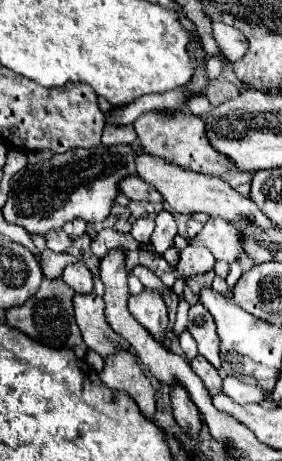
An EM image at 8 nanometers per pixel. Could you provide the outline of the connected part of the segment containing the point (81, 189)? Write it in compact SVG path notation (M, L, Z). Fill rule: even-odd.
M138 144L134 146L96 146L96 148L72 148L64 154L54 154L46 162L38 162L32 166L26 166L16 174L16 178L10 184L8 200L2 208L2 216L6 222L26 228L30 234L46 236L46 232L52 232L54 228L62 228L66 222L72 222L74 218L82 218L86 222L102 222L112 208L112 200L118 194L118 180L134 174L134 156L138 152Z

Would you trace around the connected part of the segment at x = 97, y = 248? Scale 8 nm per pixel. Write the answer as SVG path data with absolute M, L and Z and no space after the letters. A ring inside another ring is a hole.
M104 228L102 232L98 232L98 236L92 240L92 252L94 256L106 256L106 252L114 250L114 248L126 248L126 250L138 249L138 242L134 240L130 233L123 234L112 230L112 228Z

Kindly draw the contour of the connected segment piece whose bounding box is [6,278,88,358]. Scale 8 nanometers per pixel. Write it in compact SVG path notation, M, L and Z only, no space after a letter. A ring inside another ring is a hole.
M42 280L40 290L22 306L6 310L6 324L24 332L32 340L50 346L50 348L70 348L78 358L86 356L86 344L82 342L80 330L74 322L74 310L72 310L72 296L74 290L70 290L62 280Z

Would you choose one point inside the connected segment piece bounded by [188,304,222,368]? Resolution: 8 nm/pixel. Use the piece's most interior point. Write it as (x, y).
(200, 324)

